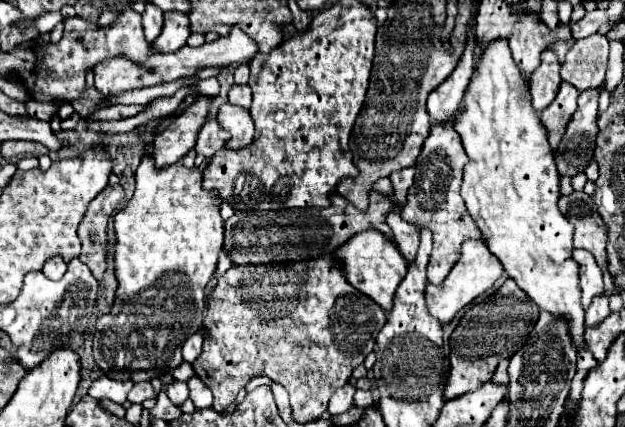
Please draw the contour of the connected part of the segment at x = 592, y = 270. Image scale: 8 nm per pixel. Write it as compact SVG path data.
M574 250L572 258L580 264L580 290L582 290L582 306L588 308L590 298L594 294L602 294L602 270L596 264L594 256L588 250Z

